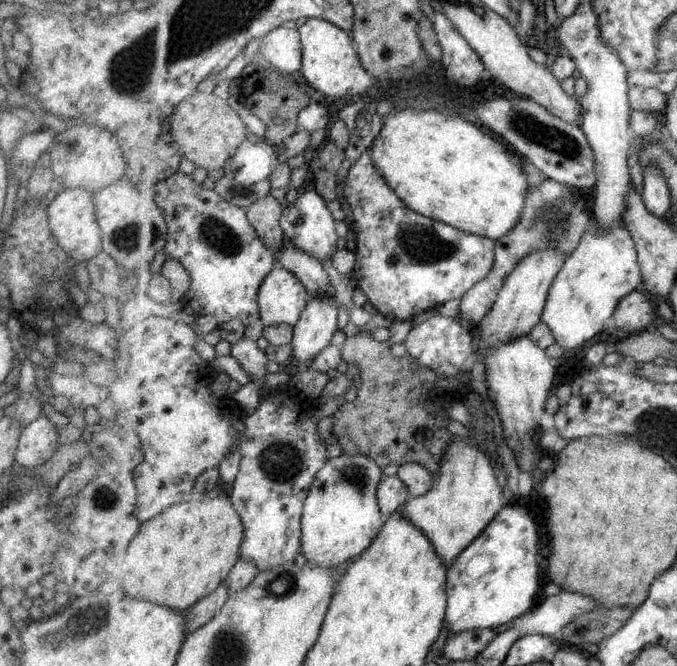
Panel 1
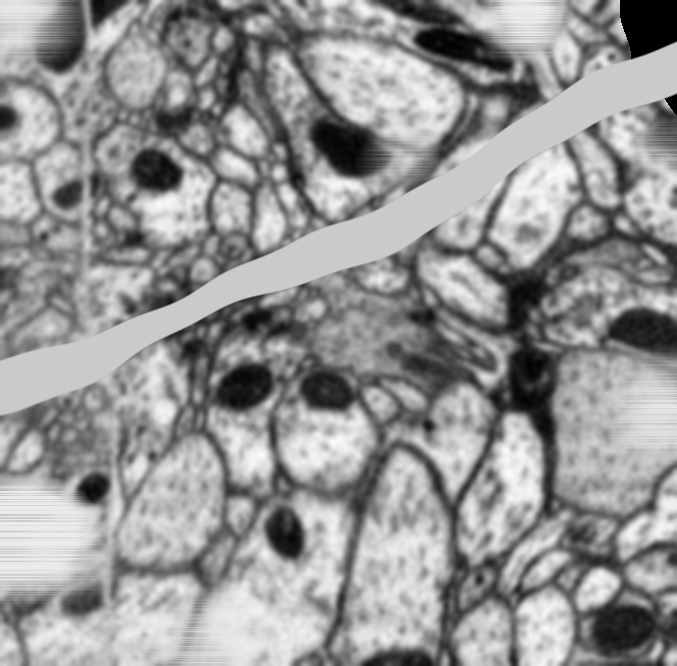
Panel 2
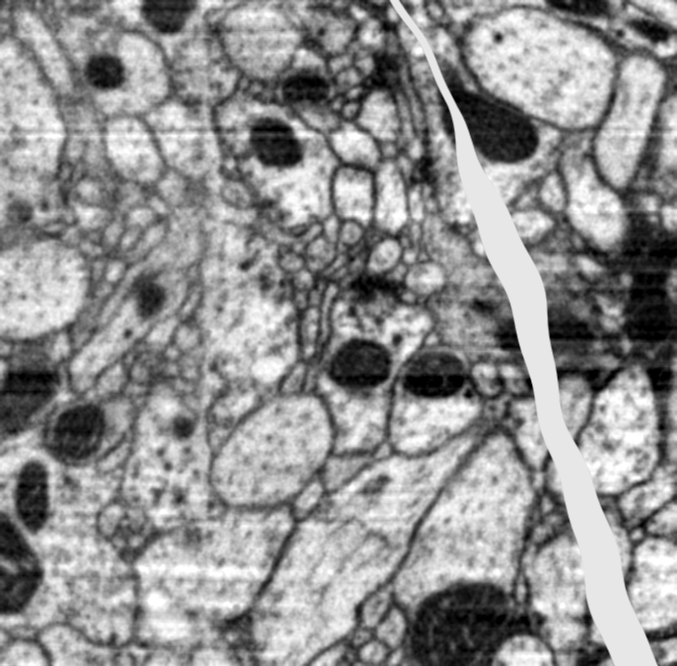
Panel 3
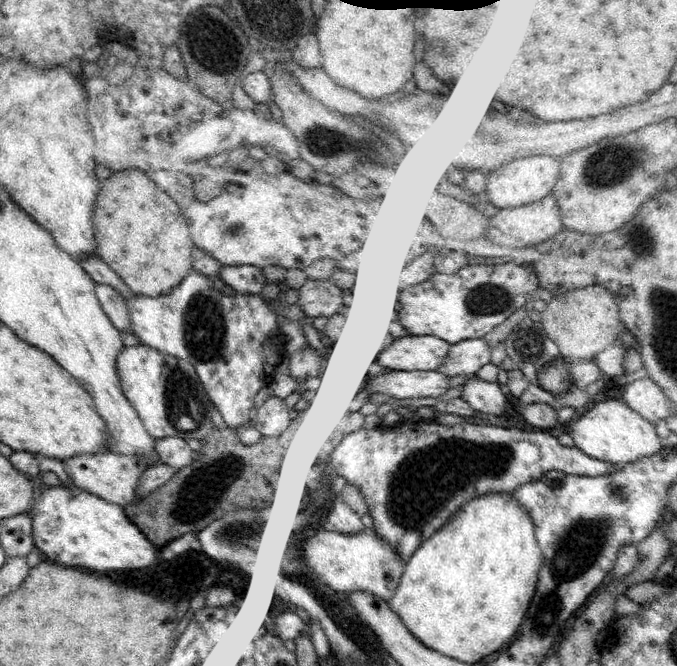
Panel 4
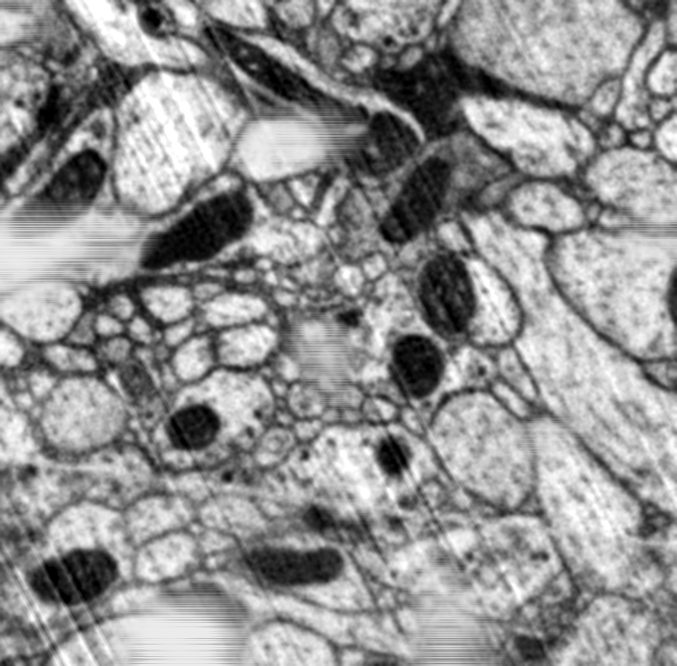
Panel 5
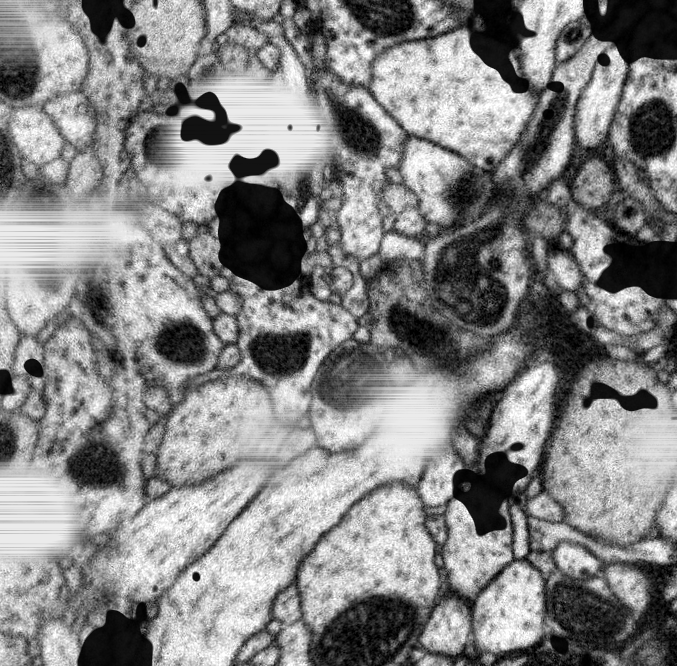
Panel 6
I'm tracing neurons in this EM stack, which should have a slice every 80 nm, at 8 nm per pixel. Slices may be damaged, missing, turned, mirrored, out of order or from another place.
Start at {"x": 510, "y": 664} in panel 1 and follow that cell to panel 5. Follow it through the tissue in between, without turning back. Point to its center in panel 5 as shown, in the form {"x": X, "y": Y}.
{"x": 632, "y": 111}

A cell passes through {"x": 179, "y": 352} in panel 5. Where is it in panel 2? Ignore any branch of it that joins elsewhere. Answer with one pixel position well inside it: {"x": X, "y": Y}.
{"x": 230, "y": 164}

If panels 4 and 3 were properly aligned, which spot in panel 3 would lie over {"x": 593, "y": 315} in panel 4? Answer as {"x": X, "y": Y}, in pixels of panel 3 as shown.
{"x": 249, "y": 27}

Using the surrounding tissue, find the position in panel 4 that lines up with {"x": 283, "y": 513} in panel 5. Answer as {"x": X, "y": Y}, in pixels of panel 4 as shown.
{"x": 364, "y": 195}

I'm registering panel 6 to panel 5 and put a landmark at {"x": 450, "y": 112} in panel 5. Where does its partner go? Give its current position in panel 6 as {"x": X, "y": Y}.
{"x": 520, "y": 359}

